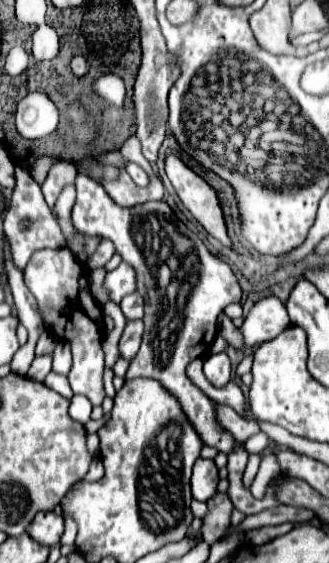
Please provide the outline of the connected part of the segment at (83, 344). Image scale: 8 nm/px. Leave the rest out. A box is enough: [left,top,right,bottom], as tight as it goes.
[24,248,104,406]

